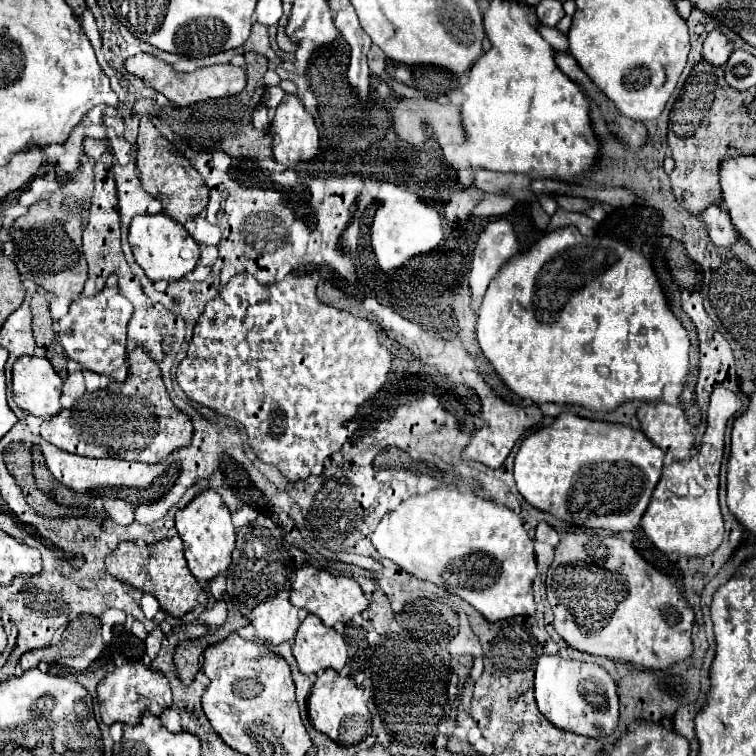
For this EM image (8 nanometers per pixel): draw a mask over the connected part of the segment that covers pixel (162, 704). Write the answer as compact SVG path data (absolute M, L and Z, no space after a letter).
M135 664L135 666L121 666L109 672L97 686L97 698L99 698L99 710L103 724L111 726L113 722L121 724L139 724L143 718L143 712L151 708L153 716L161 716L165 708L171 706L171 688L167 678L163 678L159 672Z

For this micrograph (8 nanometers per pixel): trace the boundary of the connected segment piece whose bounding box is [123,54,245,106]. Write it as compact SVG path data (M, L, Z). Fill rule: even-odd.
M137 54L133 58L127 58L123 62L123 66L125 66L125 70L129 74L145 80L147 84L151 84L157 92L167 96L177 106L189 106L189 104L195 104L195 102L201 102L201 100L239 94L245 88L245 70L237 68L233 64L217 64L217 66L199 68L199 70L195 70L191 74L183 74L183 72L173 70L169 64L155 58L153 54Z

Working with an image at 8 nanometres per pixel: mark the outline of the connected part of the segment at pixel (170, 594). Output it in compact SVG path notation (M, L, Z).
M179 536L169 538L169 540L161 540L155 546L137 546L133 542L125 542L119 544L105 560L107 570L113 578L117 578L119 582L125 582L141 592L153 594L161 608L171 614L173 618L183 618L187 612L195 610L197 606L207 602L207 594L205 590L199 586L199 582L191 576L185 556L183 556L183 542Z

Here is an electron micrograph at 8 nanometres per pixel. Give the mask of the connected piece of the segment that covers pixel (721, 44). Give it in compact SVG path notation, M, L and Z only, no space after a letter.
M717 30L717 32L711 32L705 42L703 42L703 60L713 64L713 66L723 66L729 58L729 54L733 52L733 46L731 42Z

